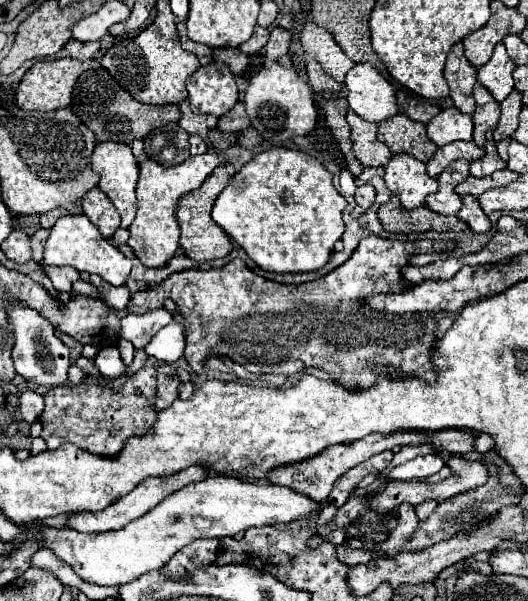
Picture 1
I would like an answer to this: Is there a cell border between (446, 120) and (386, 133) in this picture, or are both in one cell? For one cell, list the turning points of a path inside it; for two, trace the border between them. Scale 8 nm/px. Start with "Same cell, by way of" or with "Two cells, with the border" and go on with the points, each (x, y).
Two cells, with the border (426, 125), (428, 138), (432, 140), (434, 144), (437, 144), (439, 147)

